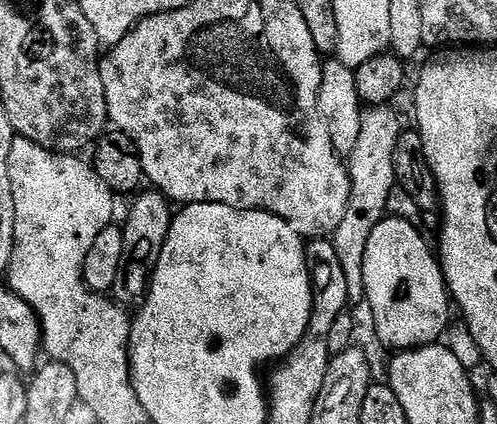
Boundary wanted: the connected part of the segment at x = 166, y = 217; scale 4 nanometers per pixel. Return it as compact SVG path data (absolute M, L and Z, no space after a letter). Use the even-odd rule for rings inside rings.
M157 190L146 191L139 191L133 197L134 205L126 216L126 224L121 225L124 234L124 258L120 262L120 274L116 274L116 282L112 289L115 301L118 299L122 304L134 304L133 306L141 305L150 290L150 282L154 278L154 267L158 264L160 250L164 250L164 242L168 238L172 219L171 201Z

